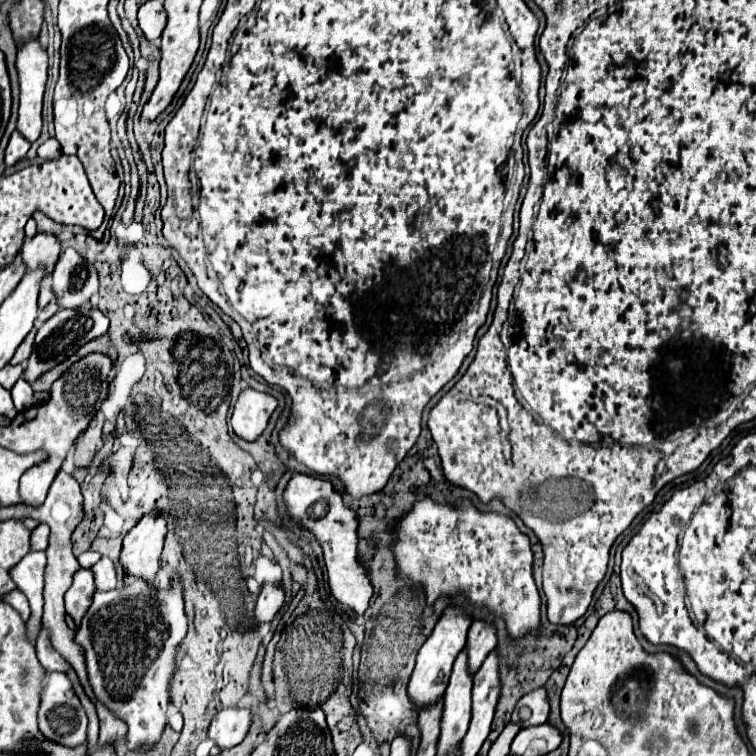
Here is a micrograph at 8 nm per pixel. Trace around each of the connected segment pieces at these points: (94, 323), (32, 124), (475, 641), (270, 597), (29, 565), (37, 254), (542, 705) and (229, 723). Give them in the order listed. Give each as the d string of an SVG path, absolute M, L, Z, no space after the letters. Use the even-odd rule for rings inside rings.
M76 307L76 311L72 309L60 309L54 317L50 317L36 333L36 341L34 341L34 349L32 355L26 363L26 371L24 371L24 379L26 381L34 381L38 379L44 371L50 371L56 363L62 363L66 357L70 357L70 347L72 353L76 353L84 343L104 335L108 331L108 317L94 309L94 307Z
M40 39L18 45L16 71L20 81L18 131L28 141L36 141L42 131L42 97L48 71L48 55L40 45Z
M474 621L468 631L468 667L470 673L476 673L480 669L484 657L496 647L496 627L488 625L486 621Z
M264 583L256 601L256 611L254 611L256 621L258 623L272 621L282 605L284 605L284 587L274 583Z
M32 551L28 553L14 569L12 579L18 585L18 589L28 597L32 617L26 623L28 635L32 641L36 641L40 619L42 619L42 587L44 587L44 567L46 567L46 553Z
M36 233L36 237L32 237L22 245L22 261L26 263L28 269L36 269L40 263L44 263L48 273L52 273L60 251L62 247L56 235Z
M540 687L540 689L536 689L536 691L530 691L528 695L524 695L524 697L518 701L518 705L516 705L514 713L512 713L512 721L514 721L514 723L524 721L522 727L542 725L542 723L548 721L548 711L550 711L550 707L548 707L548 695L546 695L546 689ZM522 707L526 707L526 711L528 711L528 717L526 717L526 719L520 717L520 709L522 709Z
M228 707L222 709L210 725L208 737L220 747L220 749L228 749L238 745L252 723L252 713L248 709L238 709L238 707Z

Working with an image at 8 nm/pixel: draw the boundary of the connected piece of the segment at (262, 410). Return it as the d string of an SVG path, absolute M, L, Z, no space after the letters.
M244 389L234 405L230 425L244 441L256 441L264 433L276 407L276 397L254 389Z

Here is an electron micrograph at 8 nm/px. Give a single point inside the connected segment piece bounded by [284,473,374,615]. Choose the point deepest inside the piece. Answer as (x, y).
(313, 502)

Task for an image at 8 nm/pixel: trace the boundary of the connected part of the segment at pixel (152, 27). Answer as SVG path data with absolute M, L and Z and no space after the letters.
M146 1L138 9L138 25L148 41L154 41L162 35L162 29L166 27L166 11L162 1Z

